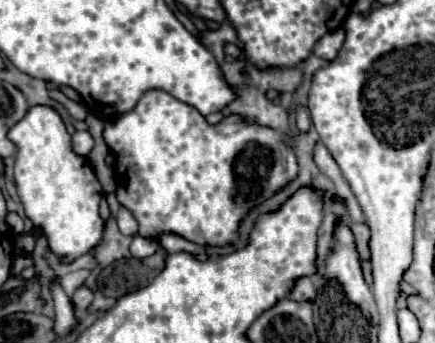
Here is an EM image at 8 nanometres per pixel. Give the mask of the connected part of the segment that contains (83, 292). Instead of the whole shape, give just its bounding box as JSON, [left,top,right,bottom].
[72,285,94,315]

